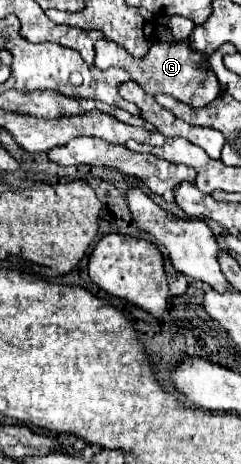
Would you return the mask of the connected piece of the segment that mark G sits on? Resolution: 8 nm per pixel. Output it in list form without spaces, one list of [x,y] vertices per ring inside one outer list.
[[[102,38],[96,42],[94,66],[100,70],[112,68],[112,66],[124,68],[132,76],[132,80],[142,86],[142,90],[146,94],[150,94],[150,96],[166,94],[166,96],[172,96],[190,106],[206,106],[220,92],[220,84],[212,72],[196,72],[196,68],[192,68],[192,52],[188,52],[188,44],[184,44],[184,42],[178,42],[172,46],[168,46],[164,42],[154,42],[150,52],[142,60],[136,60],[118,44]]]

